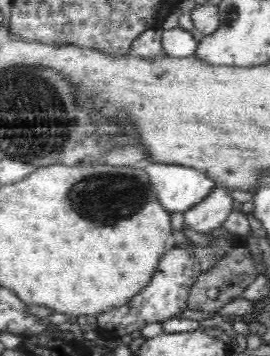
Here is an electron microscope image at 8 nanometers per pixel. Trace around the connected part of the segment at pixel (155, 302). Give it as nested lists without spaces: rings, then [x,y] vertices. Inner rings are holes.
[[[214,229],[212,235],[218,237],[218,241],[214,243],[212,249],[196,249],[194,247],[192,251],[186,251],[180,247],[176,247],[176,249],[172,247],[170,251],[164,251],[162,257],[159,258],[158,267],[154,269],[150,283],[138,295],[128,299],[124,305],[112,307],[106,313],[98,313],[96,315],[97,325],[106,331],[114,331],[116,335],[128,335],[136,329],[142,329],[146,323],[174,318],[174,315],[187,309],[187,301],[194,281],[220,263],[228,255],[229,249],[245,246],[244,241],[240,241],[240,236],[230,235],[224,229]]]

